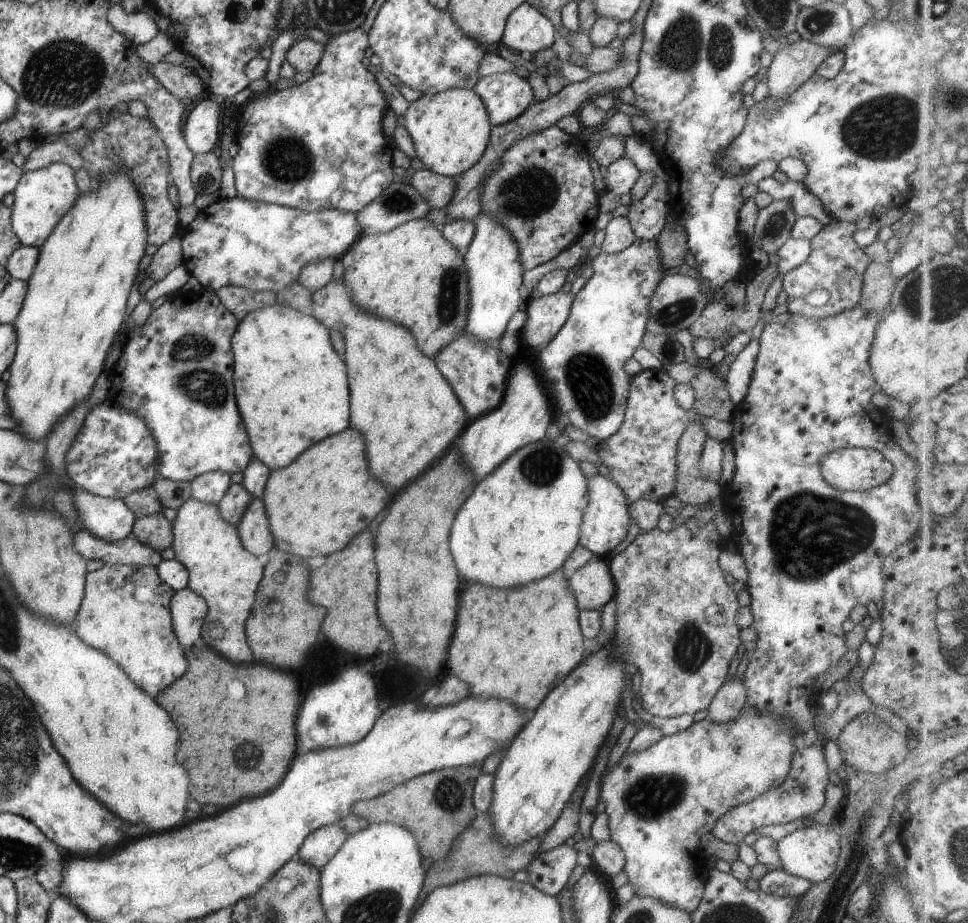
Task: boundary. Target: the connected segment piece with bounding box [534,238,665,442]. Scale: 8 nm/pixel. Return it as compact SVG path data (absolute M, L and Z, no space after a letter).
M657 238L652 240L634 239L634 242L617 253L600 253L588 262L594 270L584 288L574 295L566 324L558 334L538 352L535 366L544 388L548 386L550 399L555 405L555 415L564 414L570 424L580 428L589 436L601 442L610 438L624 422L631 376L624 371L624 364L640 346L647 332L650 299L663 279L664 268L661 263Z

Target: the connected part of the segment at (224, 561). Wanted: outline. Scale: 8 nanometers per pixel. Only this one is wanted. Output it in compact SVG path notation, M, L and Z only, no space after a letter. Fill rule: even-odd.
M190 497L177 510L177 516L173 521L173 545L171 548L175 552L175 558L188 569L188 587L194 592L200 593L208 605L209 611L201 630L206 646L215 648L222 658L236 665L256 662L247 641L245 622L252 610L264 567L258 561L257 556L244 548L237 527L221 518L217 504L208 504ZM212 626L216 626L218 632L225 635L222 638L212 638L210 636Z

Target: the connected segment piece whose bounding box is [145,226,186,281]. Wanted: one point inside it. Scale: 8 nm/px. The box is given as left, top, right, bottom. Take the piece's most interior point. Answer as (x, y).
(168, 256)

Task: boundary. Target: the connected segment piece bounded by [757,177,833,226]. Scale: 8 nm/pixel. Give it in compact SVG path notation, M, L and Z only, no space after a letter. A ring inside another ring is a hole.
M766 177L757 186L760 191L768 192L773 200L780 199L790 202L799 217L814 217L823 226L828 225L833 218L832 215L827 215L820 199L805 187L803 181L789 180L786 183L780 183L774 177Z

